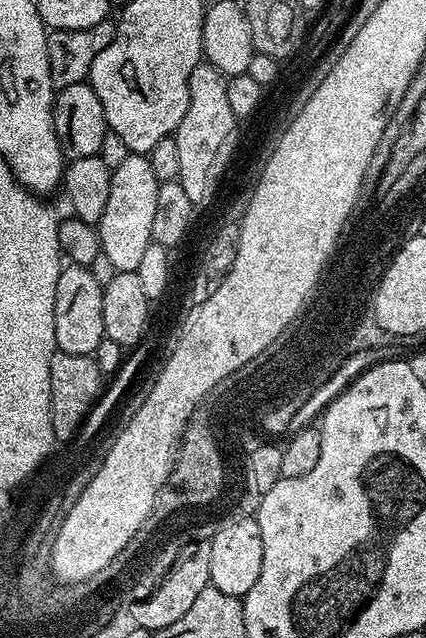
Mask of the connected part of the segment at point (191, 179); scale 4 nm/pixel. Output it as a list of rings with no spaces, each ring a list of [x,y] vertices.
[[[200,60],[197,68],[193,68],[189,76],[189,108],[185,108],[185,116],[181,116],[181,124],[173,135],[181,160],[181,172],[177,180],[185,188],[189,200],[202,201],[211,156],[221,138],[227,134],[227,130],[237,128],[237,119],[233,116],[229,105],[227,80],[228,75],[213,68],[213,64],[209,64],[206,60]]]

